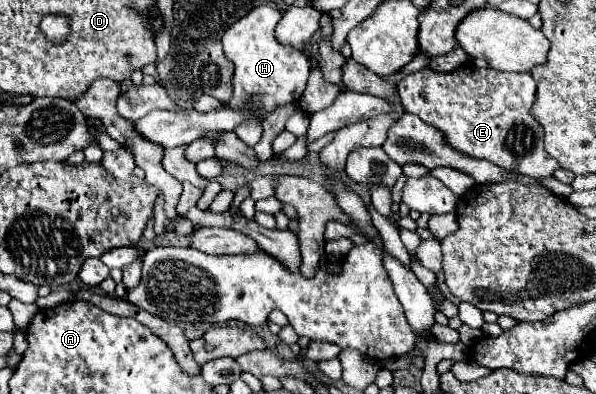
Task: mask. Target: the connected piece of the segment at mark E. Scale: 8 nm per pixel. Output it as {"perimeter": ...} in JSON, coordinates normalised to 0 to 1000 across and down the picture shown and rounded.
{"perimeter":[[[780,160],[757,185],[723,185],[716,175],[690,185],[666,216],[666,231],[683,287],[706,297],[710,312],[740,332],[750,368],[784,398],[814,404],[851,434],[867,434],[894,454],[928,449],[931,429],[938,429],[938,414],[928,398],[921,398],[921,388],[914,383],[911,322],[888,292],[888,277],[894,266],[894,231],[898,231],[894,195],[888,185],[804,175],[790,160]]]}

